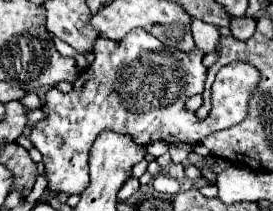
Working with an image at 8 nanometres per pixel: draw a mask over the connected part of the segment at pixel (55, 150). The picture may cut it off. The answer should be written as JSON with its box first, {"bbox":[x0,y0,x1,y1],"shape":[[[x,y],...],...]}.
{"bbox":[28,30,212,194],"shape":[[[132,30],[132,34],[128,34],[128,38],[122,38],[120,42],[98,38],[94,44],[94,62],[84,72],[80,72],[80,78],[74,82],[68,94],[62,94],[56,88],[46,94],[46,104],[42,108],[46,112],[46,120],[38,122],[28,136],[28,140],[44,156],[44,168],[48,170],[48,192],[80,194],[80,190],[88,186],[90,148],[98,134],[104,130],[130,134],[134,142],[142,146],[148,146],[156,140],[164,140],[168,144],[186,142],[194,146],[200,142],[200,138],[212,134],[212,124],[196,118],[196,112],[188,112],[186,108],[186,100],[190,96],[202,94],[204,80],[206,68],[202,66],[202,52],[198,48],[174,58],[172,54],[162,52],[158,38],[154,38],[146,30]]]}

